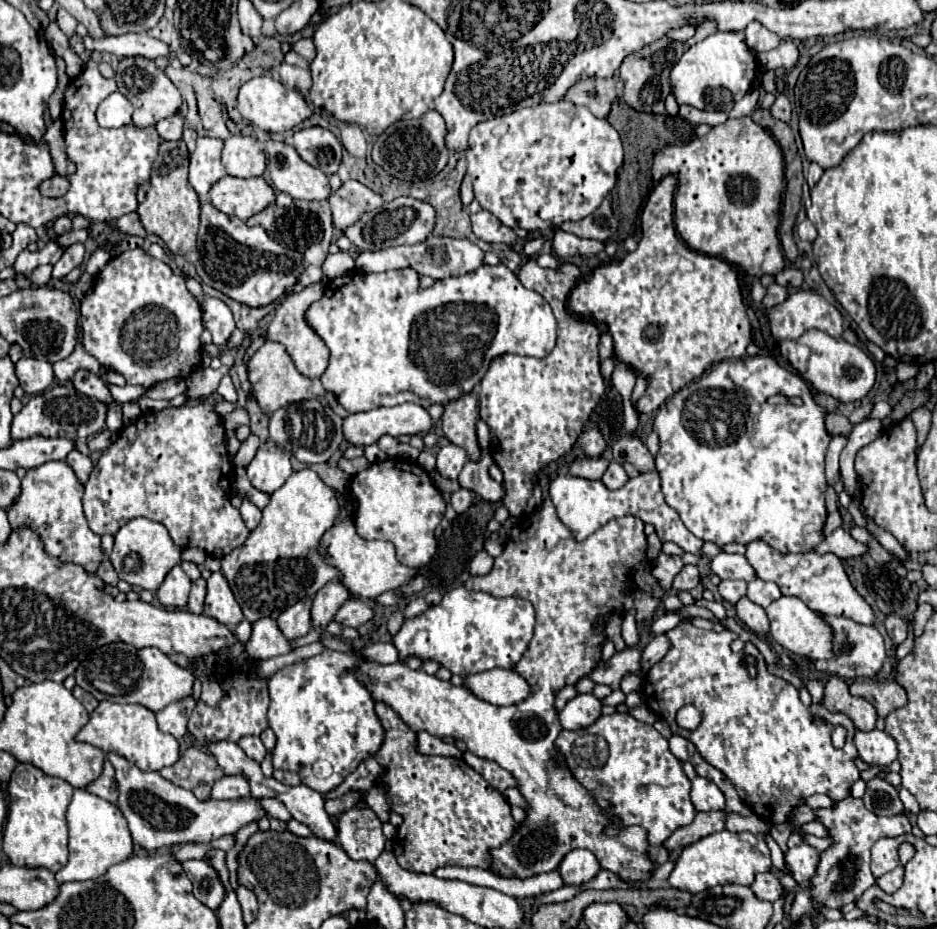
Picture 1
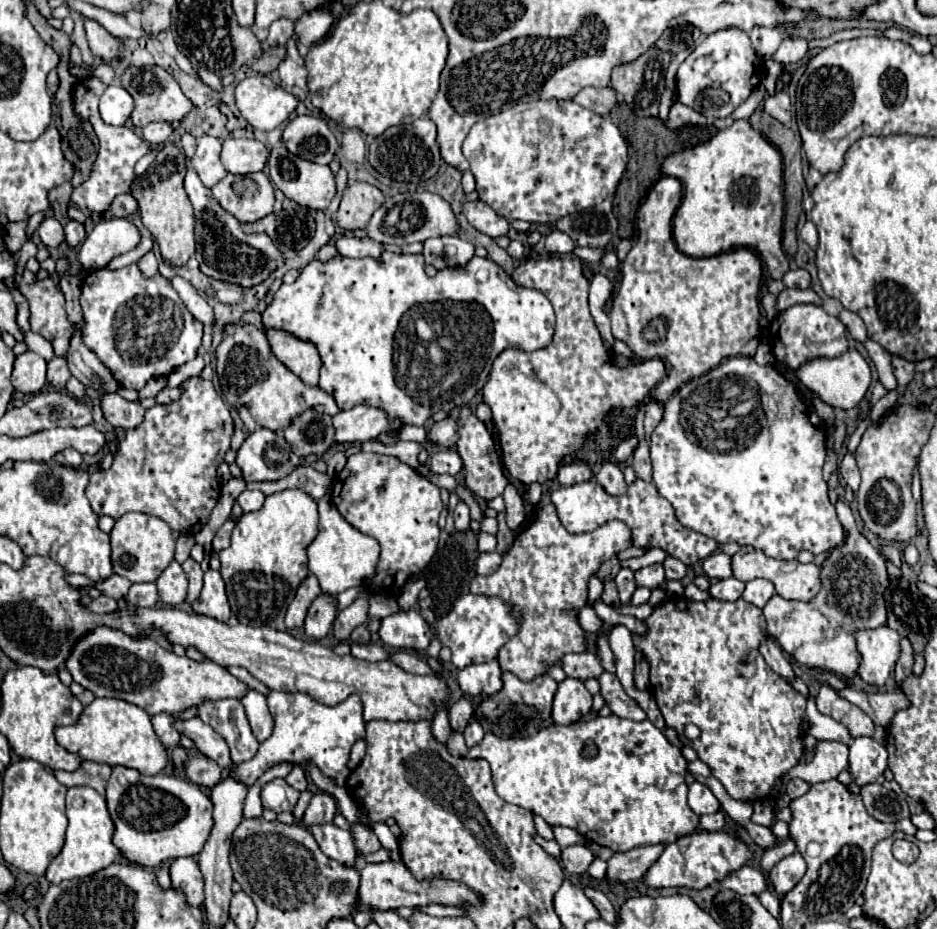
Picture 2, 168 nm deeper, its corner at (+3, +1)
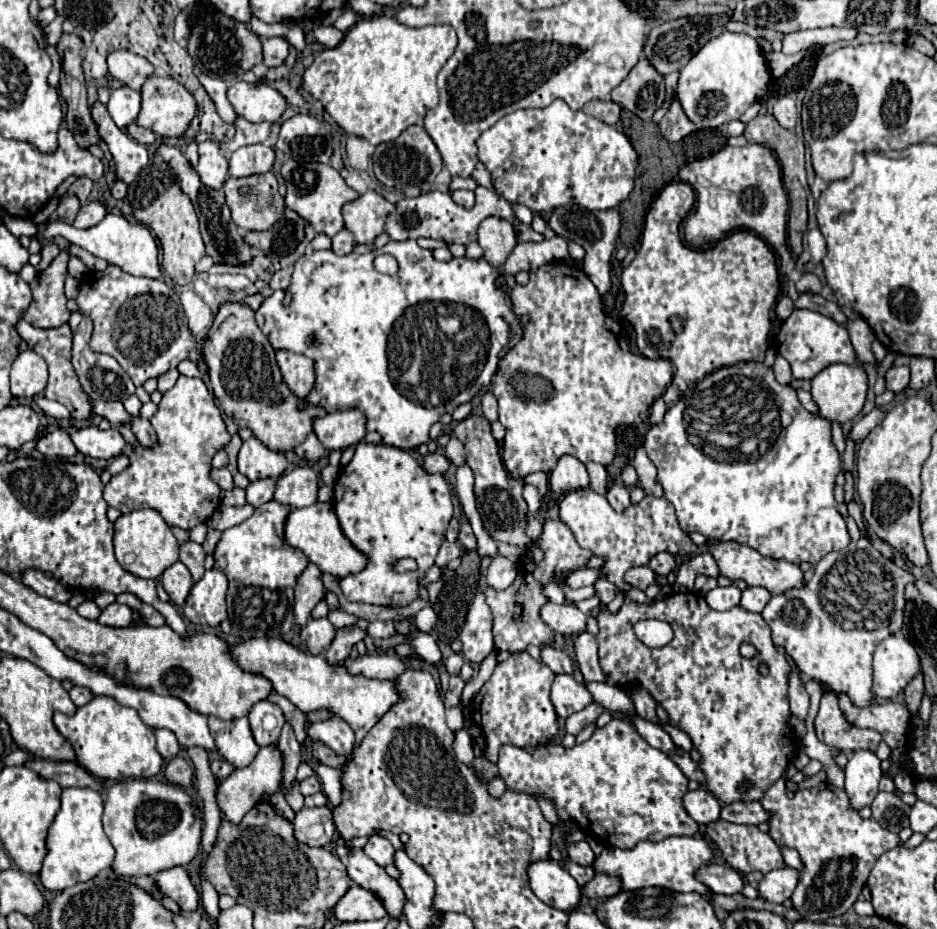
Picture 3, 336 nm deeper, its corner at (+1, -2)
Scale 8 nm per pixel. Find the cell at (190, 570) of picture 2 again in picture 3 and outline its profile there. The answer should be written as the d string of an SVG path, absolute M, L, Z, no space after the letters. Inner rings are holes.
M186 542L184 546L180 546L180 562L186 564L194 582L198 582L204 576L204 558L206 558L206 554L200 544Z

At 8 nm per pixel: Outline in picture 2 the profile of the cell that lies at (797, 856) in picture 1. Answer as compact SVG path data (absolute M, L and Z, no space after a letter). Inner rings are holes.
M792 853L788 857L784 857L770 873L770 885L778 895L786 895L798 881L800 877L806 873L806 865L804 859L800 857L800 853Z

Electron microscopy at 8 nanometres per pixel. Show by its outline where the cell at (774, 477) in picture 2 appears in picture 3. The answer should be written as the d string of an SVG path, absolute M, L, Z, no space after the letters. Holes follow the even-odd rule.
M744 362L724 366L722 372L712 372L698 382L698 388L714 388L718 380L726 380L730 372L742 372L742 376L762 376L770 384L770 392L778 392L784 400L784 408L792 414L792 422L786 428L786 438L774 452L766 452L762 460L732 462L712 460L706 466L706 454L698 452L686 438L684 412L686 400L678 400L668 408L664 422L648 430L644 448L658 468L658 480L664 488L664 476L672 476L674 488L664 488L664 496L674 504L680 528L688 534L700 532L722 542L738 542L758 550L764 556L776 560L788 560L794 564L810 562L816 566L822 556L832 550L844 550L850 544L846 522L836 510L834 480L842 470L840 454L832 444L830 422L806 412L796 398L794 390L774 380L774 372L762 362ZM694 456L702 456L706 472L690 472Z

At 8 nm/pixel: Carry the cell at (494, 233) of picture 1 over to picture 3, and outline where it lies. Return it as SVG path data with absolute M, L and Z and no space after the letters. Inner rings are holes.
M456 190L452 192L452 200L464 208L472 208L476 204L476 198L474 198L474 192L470 190Z

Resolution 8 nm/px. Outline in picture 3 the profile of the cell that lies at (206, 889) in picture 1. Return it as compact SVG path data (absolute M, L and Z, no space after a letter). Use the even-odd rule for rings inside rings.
M178 866L178 868L170 868L170 870L162 870L154 876L160 892L164 896L170 896L174 902L178 902L178 906L182 910L196 910L198 902L200 902L200 894L188 874L186 868Z

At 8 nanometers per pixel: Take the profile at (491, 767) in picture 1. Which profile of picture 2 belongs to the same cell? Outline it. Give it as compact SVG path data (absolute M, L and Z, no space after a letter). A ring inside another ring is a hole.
M608 715L568 727L548 725L536 735L520 739L498 737L488 731L482 743L470 749L468 757L486 759L490 763L496 793L504 801L538 813L550 825L568 825L586 839L610 847L612 851L630 851L644 845L674 843L676 839L694 833L700 823L700 817L696 817L696 813L692 813L686 803L686 759L682 757L682 751L674 747L648 719L636 723ZM586 741L592 741L598 747L594 757L582 755Z

